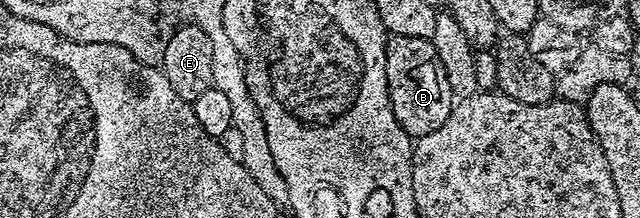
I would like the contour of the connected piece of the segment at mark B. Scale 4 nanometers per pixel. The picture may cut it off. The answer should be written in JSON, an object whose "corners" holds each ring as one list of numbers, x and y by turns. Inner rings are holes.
{"corners":[[392,36,386,46,386,82,394,118,398,118,409,136,419,138,430,134,450,118,454,97,431,40]]}

